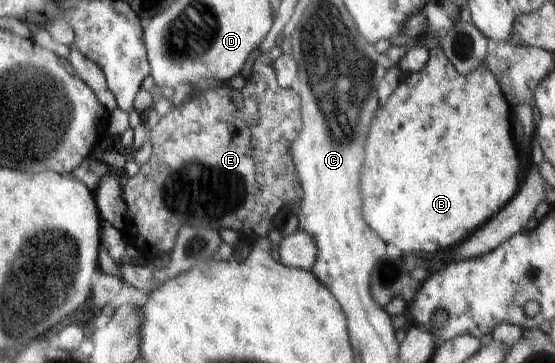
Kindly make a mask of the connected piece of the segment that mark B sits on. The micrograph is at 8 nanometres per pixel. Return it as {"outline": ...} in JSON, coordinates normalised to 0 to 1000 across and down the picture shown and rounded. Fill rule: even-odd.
{"outline":[[[789,121],[787,129],[773,135],[773,174],[766,190],[751,201],[732,204],[733,218],[726,218],[715,245],[705,256],[697,273],[694,295],[679,295],[679,328],[672,328],[668,361],[658,383],[658,438],[650,455],[650,543],[654,543],[654,603],[679,647],[697,672],[708,669],[726,697],[741,700],[759,691],[759,697],[786,700],[795,680],[816,686],[832,664],[838,664],[863,625],[874,620],[908,565],[914,565],[932,532],[939,512],[941,444],[935,444],[933,402],[926,386],[926,361],[923,344],[921,298],[895,229],[888,201],[867,176],[856,196],[845,207],[827,207],[823,193],[809,174],[802,157],[798,135]]]}

